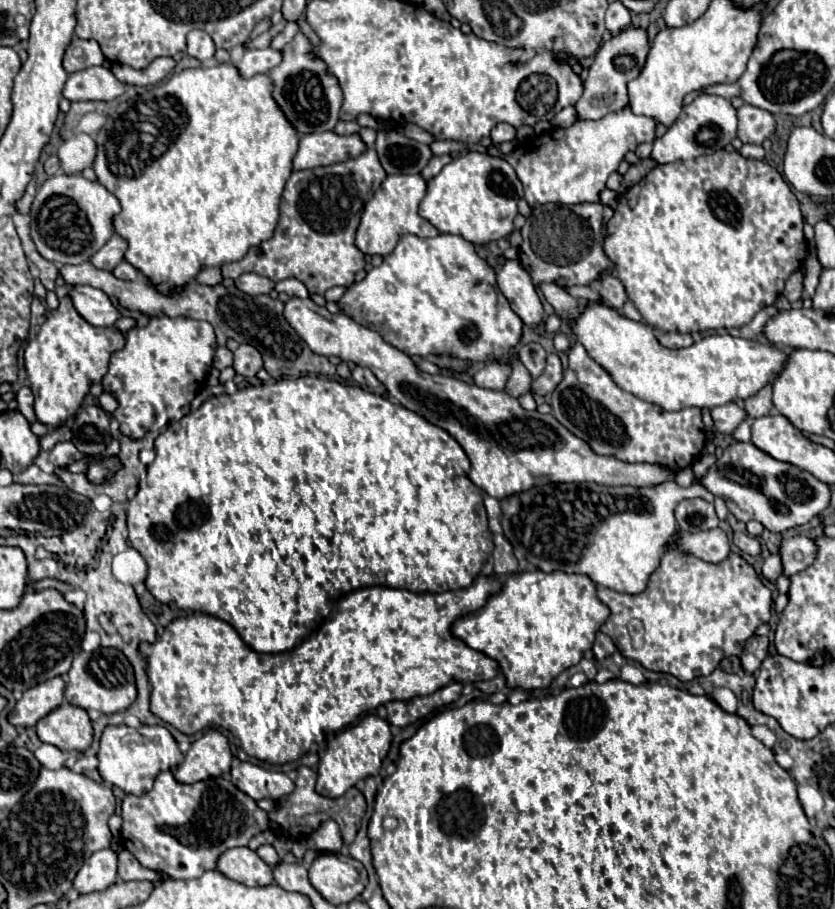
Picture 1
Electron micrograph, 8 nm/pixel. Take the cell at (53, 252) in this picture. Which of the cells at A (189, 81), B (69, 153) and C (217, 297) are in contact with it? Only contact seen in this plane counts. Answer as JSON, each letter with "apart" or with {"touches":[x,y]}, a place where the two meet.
{"A":{"touches":[115,197]},"B":{"touches":[70,174]},"C":{"touches":[74,264]}}

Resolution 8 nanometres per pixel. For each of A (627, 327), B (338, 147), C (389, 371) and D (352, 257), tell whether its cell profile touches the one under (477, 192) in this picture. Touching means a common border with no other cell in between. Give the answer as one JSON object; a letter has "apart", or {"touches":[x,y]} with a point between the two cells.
{"A":"apart","B":"apart","C":"apart","D":"apart"}

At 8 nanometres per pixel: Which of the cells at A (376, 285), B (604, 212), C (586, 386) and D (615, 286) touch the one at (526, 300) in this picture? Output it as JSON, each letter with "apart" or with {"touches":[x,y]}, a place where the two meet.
{"A":{"touches":[507,299]},"B":{"touches":[527,272]},"C":"apart","D":"apart"}

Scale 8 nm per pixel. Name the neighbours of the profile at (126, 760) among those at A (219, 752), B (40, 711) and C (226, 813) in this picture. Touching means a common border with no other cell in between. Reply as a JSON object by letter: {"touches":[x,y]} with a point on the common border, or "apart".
{"A":{"touches":[180,763]},"B":"apart","C":{"touches":[152,785]}}

